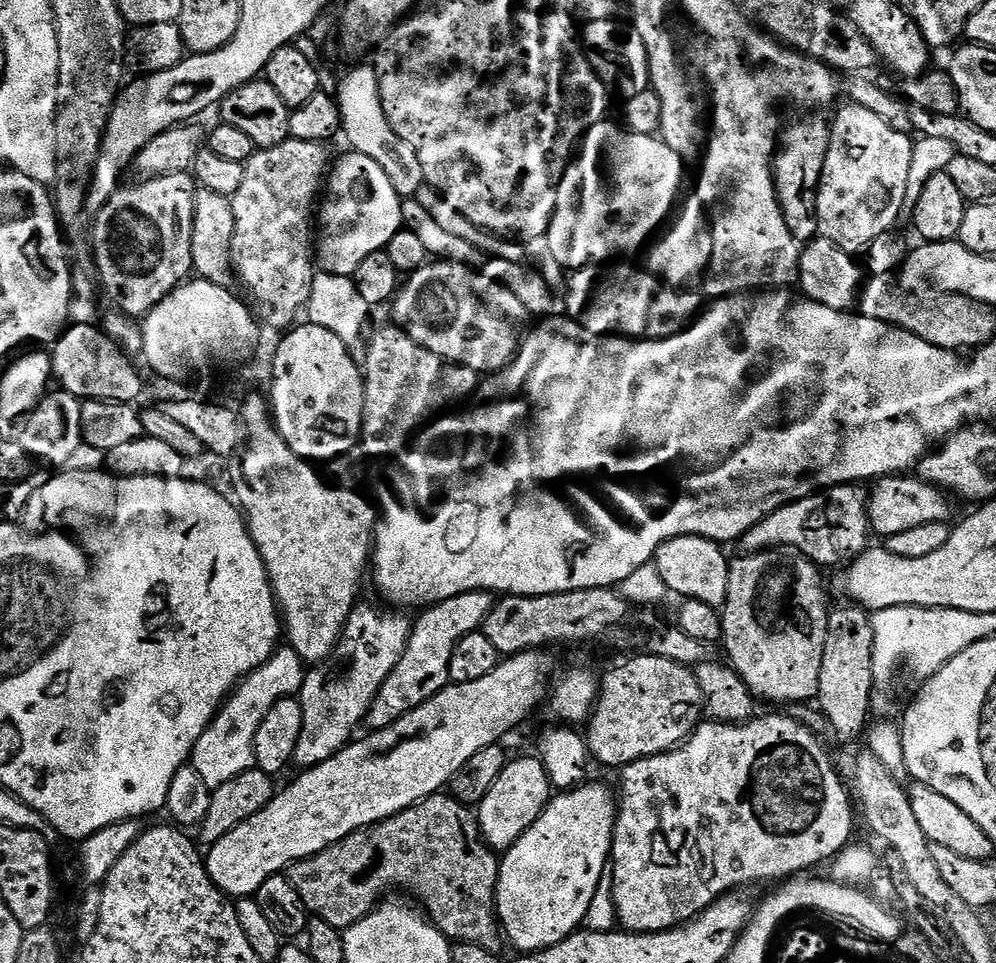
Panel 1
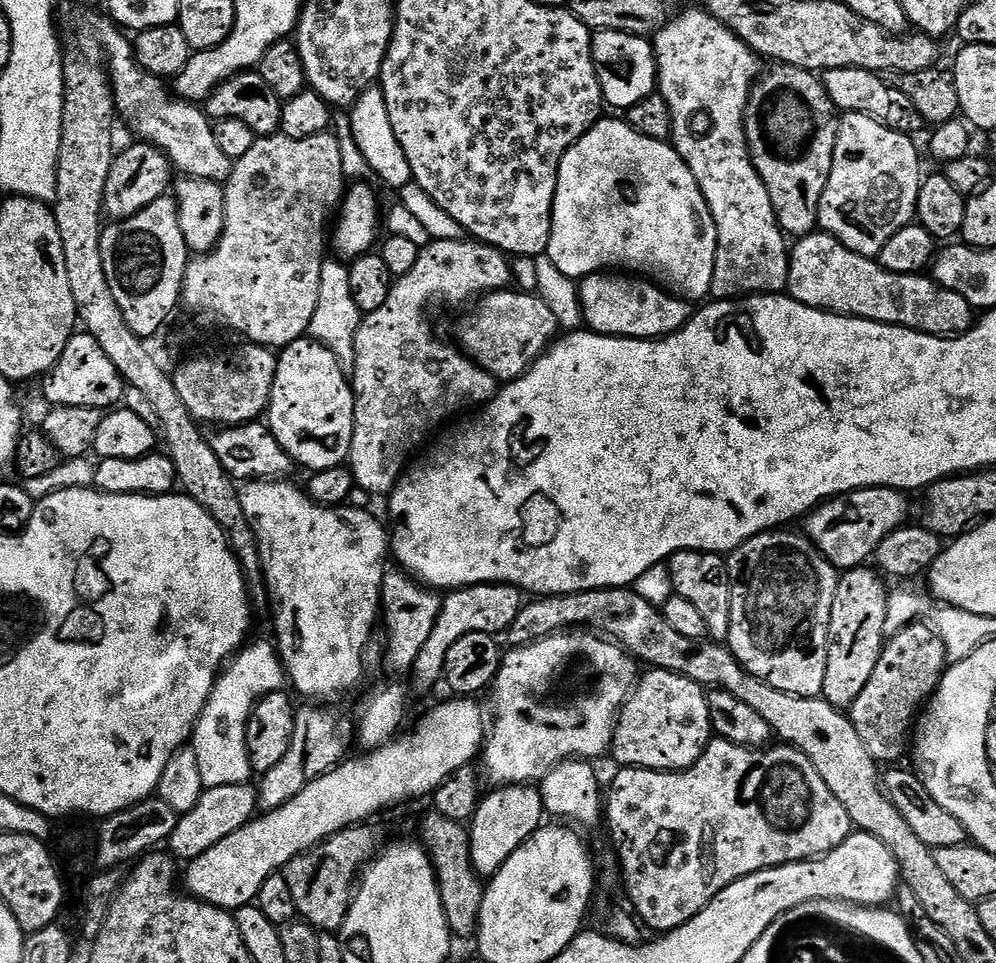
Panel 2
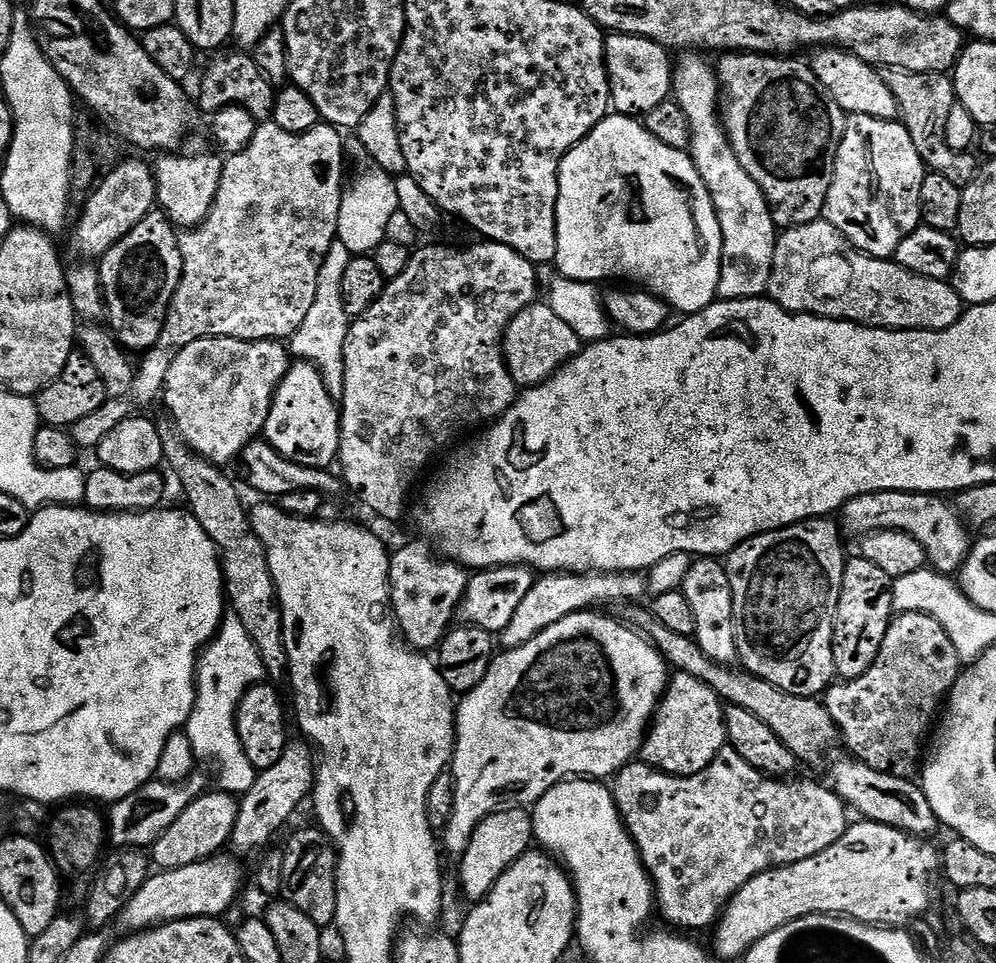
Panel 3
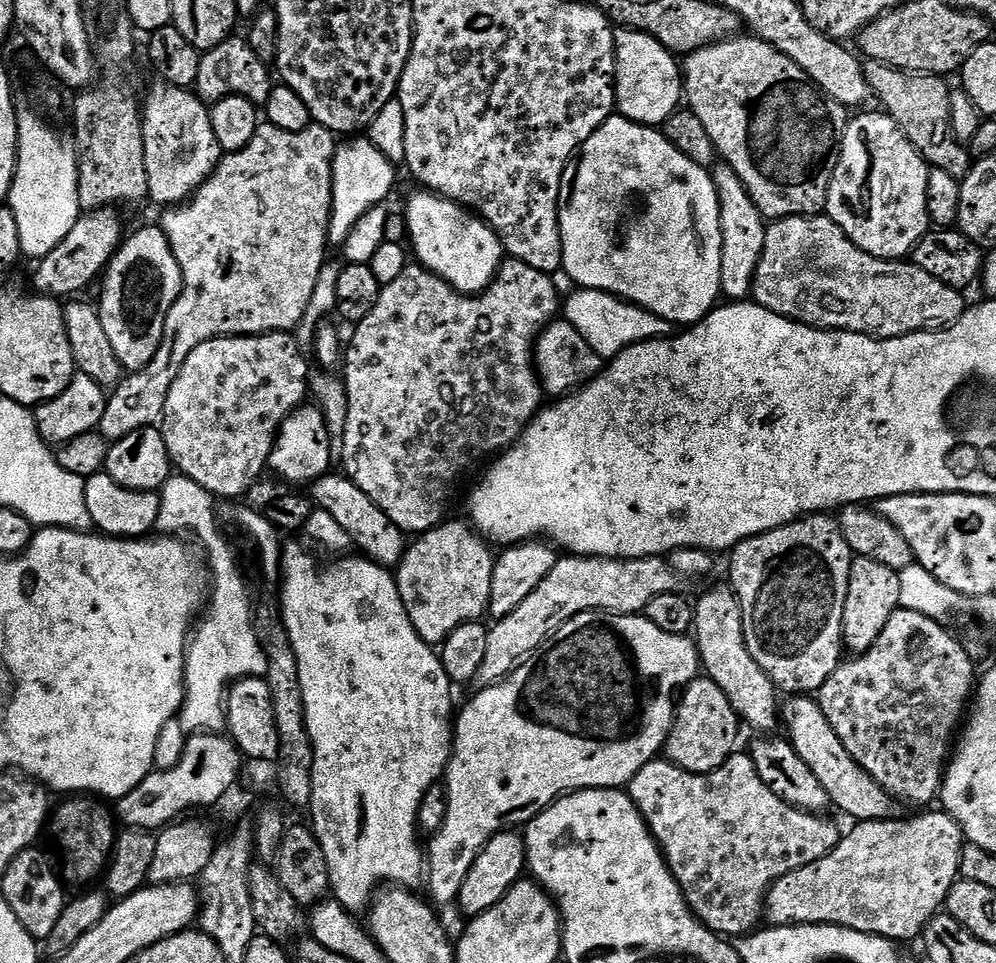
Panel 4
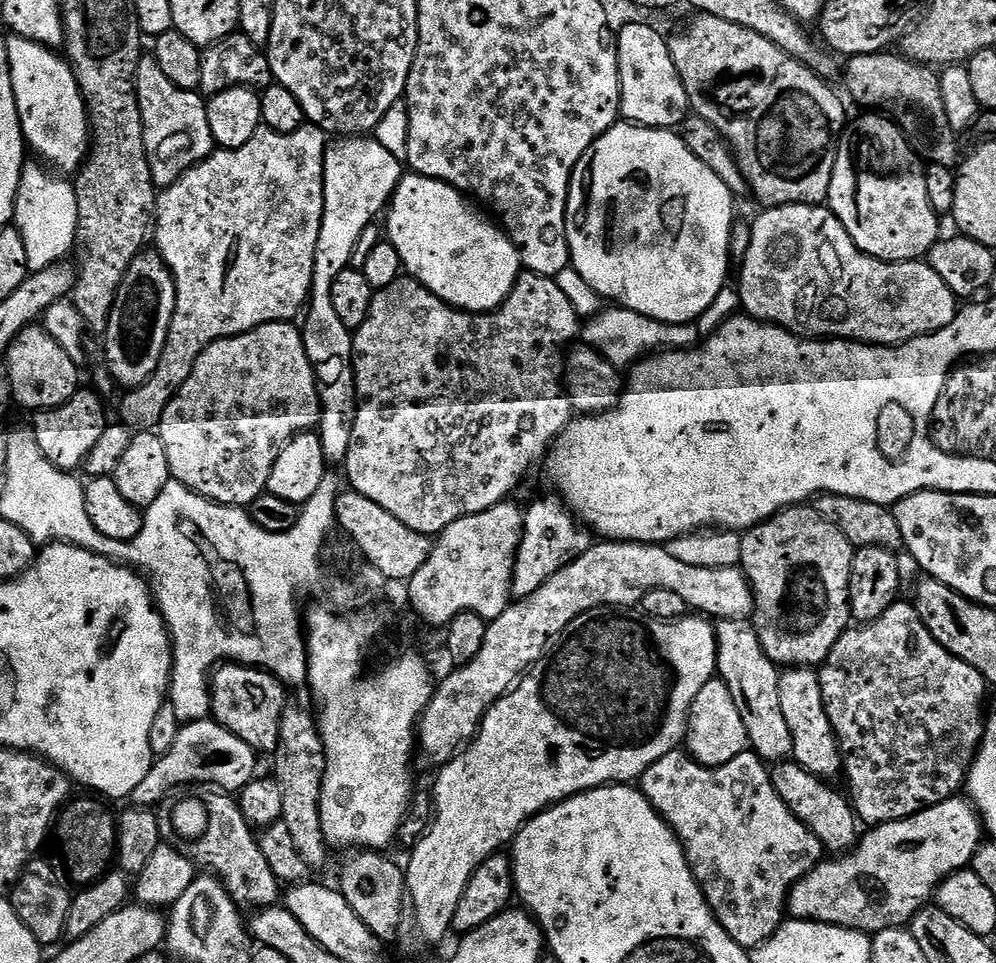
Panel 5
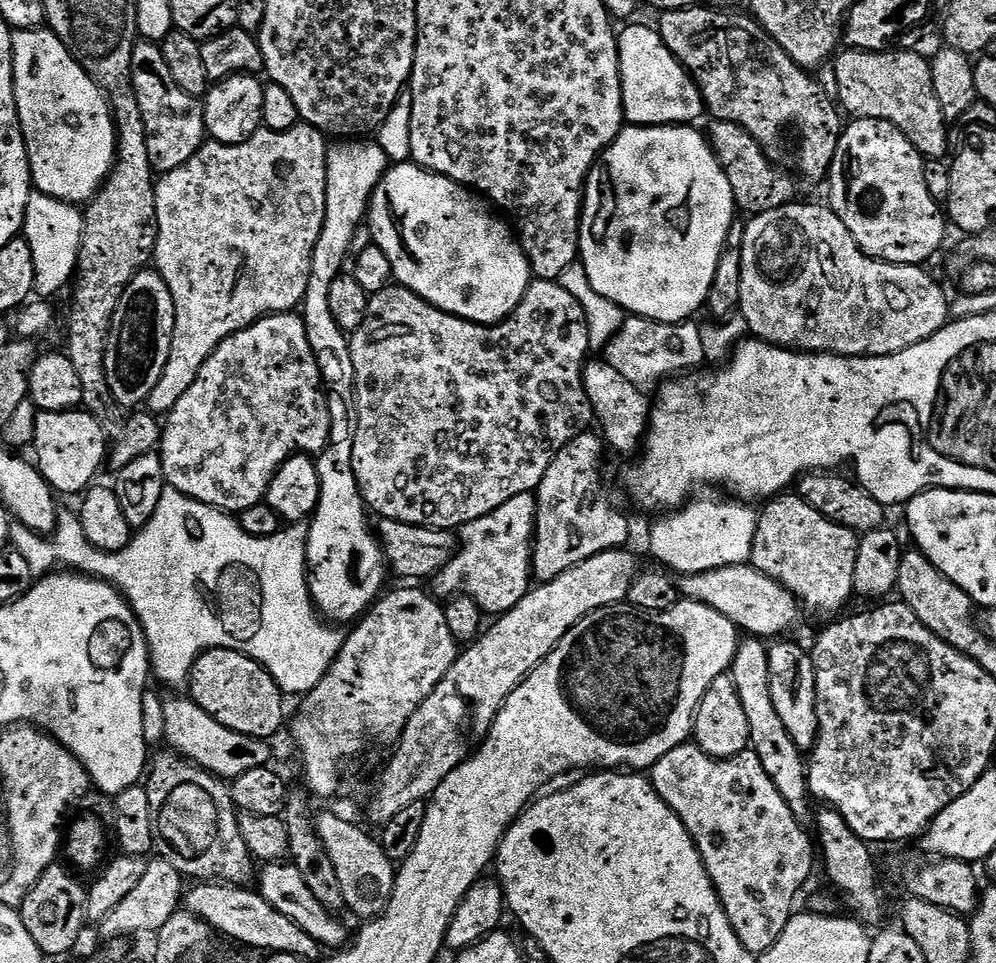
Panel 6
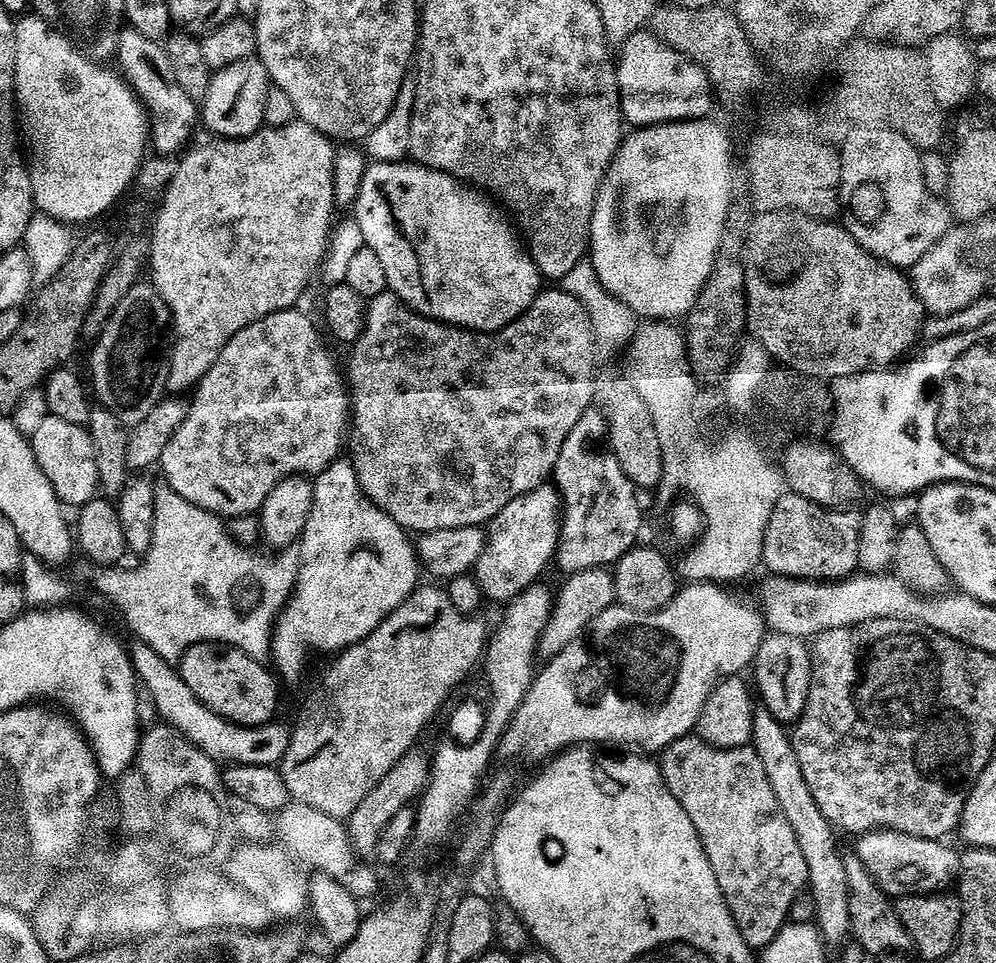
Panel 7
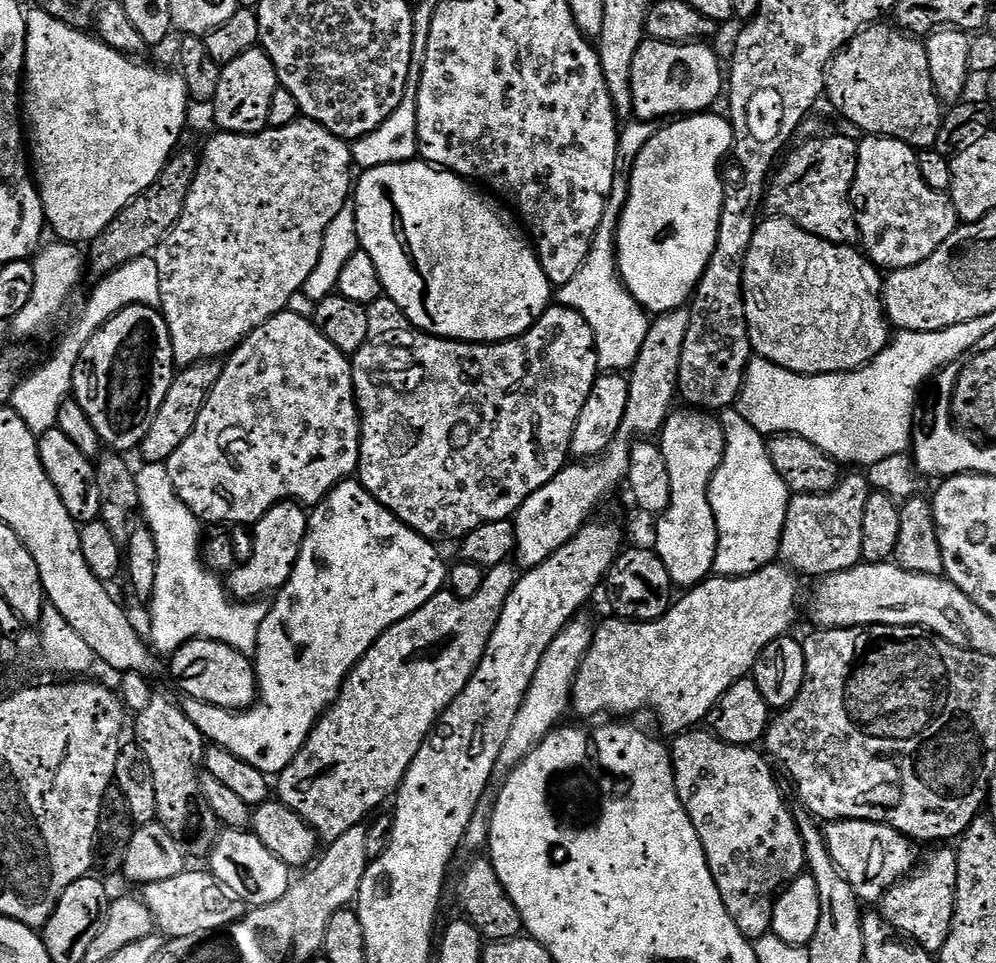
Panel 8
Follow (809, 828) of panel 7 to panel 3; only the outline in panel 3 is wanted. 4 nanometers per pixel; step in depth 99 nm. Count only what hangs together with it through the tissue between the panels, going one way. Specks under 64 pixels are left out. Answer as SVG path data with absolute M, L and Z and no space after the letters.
M716 558L693 559L682 590L686 594L686 602L690 602L694 609L694 638L698 646L702 646L702 654L719 664L735 665L740 659L740 651L734 618L734 594L727 567Z

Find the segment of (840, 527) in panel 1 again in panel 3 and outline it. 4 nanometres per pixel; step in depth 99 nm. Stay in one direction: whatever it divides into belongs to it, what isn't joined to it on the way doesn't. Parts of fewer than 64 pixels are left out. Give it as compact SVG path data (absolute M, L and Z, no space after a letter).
M875 492L862 494L844 505L838 520L843 531L855 538L874 532L898 530L918 538L926 550L931 567L941 574L959 573L970 551L970 529L947 499L926 492Z

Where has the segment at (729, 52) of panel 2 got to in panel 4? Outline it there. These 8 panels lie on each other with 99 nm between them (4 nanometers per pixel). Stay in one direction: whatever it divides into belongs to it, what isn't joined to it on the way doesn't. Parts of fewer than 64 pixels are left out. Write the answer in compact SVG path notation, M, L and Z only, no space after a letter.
M723 162L717 163L710 172L718 202L720 203L720 233L722 234L722 270L720 271L720 290L729 301L744 302L752 295L754 274L762 258L762 250L768 233L766 221L758 206L750 198L742 178Z

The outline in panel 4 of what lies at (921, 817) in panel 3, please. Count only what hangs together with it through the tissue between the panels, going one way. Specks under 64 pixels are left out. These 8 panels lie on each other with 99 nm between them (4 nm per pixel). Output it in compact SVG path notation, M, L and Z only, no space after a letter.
M792 694L785 700L788 701L785 704L783 701L782 716L783 719L784 716L788 719L787 739L798 758L802 758L802 762L806 762L810 770L814 770L814 778L818 778L822 790L830 794L832 808L853 816L853 821L856 822L897 819L901 815L901 801L878 786L878 782L874 782L874 778L870 778L870 774L866 774L866 770L862 770L862 766L854 762L846 746L842 746L838 734L834 734L826 714L820 709L819 699L808 694Z

